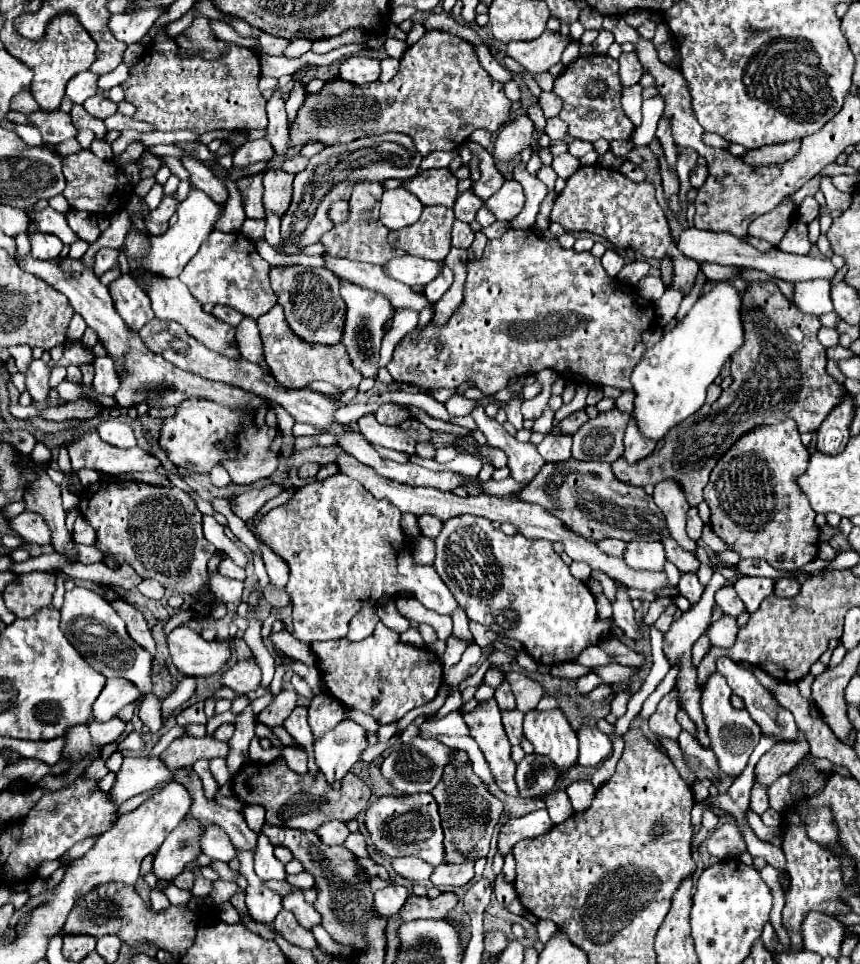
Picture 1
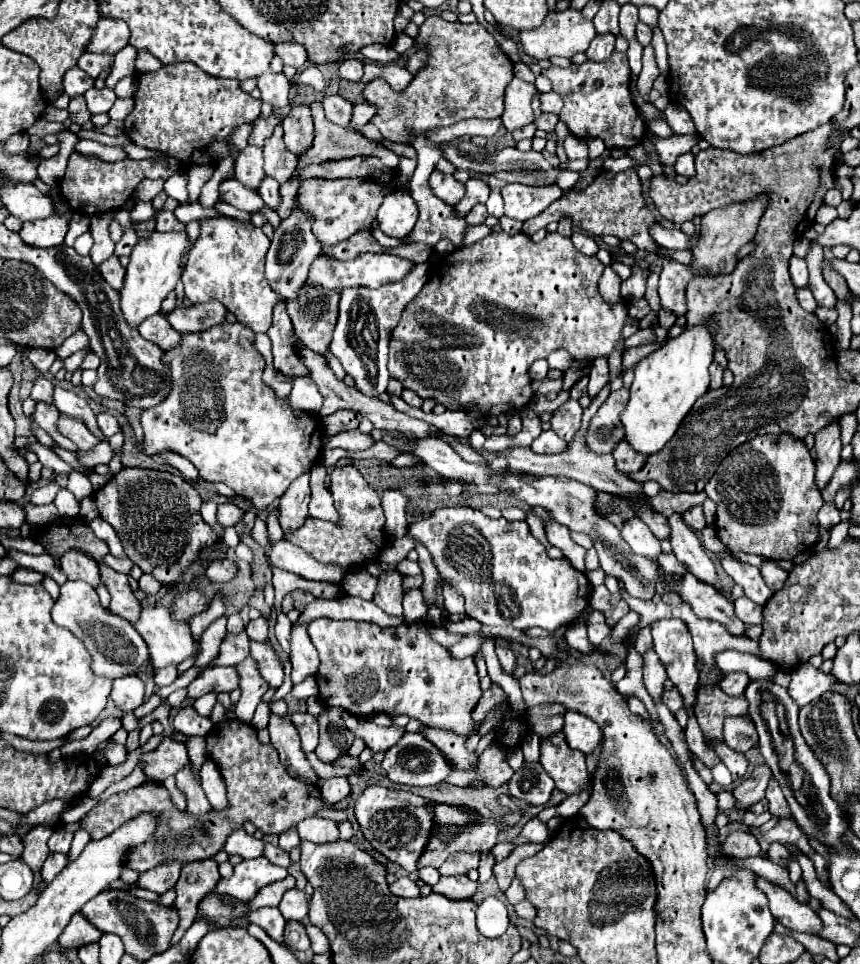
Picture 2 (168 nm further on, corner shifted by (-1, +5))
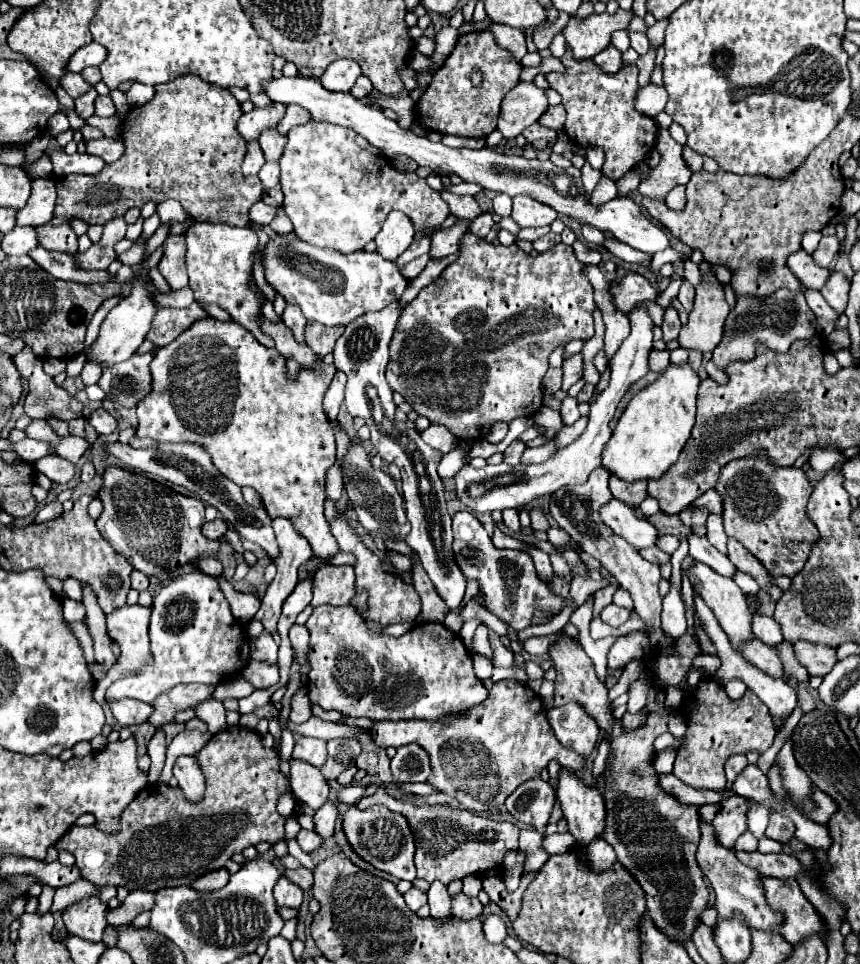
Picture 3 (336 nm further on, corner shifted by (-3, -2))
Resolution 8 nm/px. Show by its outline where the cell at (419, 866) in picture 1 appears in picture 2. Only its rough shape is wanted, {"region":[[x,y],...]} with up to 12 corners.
{"region":[[432,866],[418,868],[420,876],[426,884],[434,886],[438,882],[440,872]]}

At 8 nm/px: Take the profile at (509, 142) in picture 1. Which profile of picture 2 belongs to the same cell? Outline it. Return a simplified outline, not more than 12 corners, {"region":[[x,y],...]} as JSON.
{"region":[[516,76],[506,88],[502,124],[508,132],[534,120],[534,84]]}

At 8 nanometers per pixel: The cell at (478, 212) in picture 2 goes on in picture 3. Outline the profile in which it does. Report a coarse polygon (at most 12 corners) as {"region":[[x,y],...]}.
{"region":[[482,213],[470,223],[468,231],[486,237],[494,225],[490,213]]}

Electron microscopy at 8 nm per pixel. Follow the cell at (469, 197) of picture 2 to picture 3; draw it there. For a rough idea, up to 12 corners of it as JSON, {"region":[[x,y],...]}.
{"region":[[470,221],[436,231],[430,259],[454,255]]}

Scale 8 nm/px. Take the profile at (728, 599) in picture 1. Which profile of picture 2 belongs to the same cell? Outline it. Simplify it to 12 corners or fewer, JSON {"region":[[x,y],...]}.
{"region":[[746,596],[734,602],[744,624],[762,624],[762,606]]}

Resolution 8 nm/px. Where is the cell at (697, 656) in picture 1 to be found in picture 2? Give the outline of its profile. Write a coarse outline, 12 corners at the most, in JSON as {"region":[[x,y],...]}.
{"region":[[790,432],[734,448],[704,492],[732,552],[818,540],[816,466]]}

